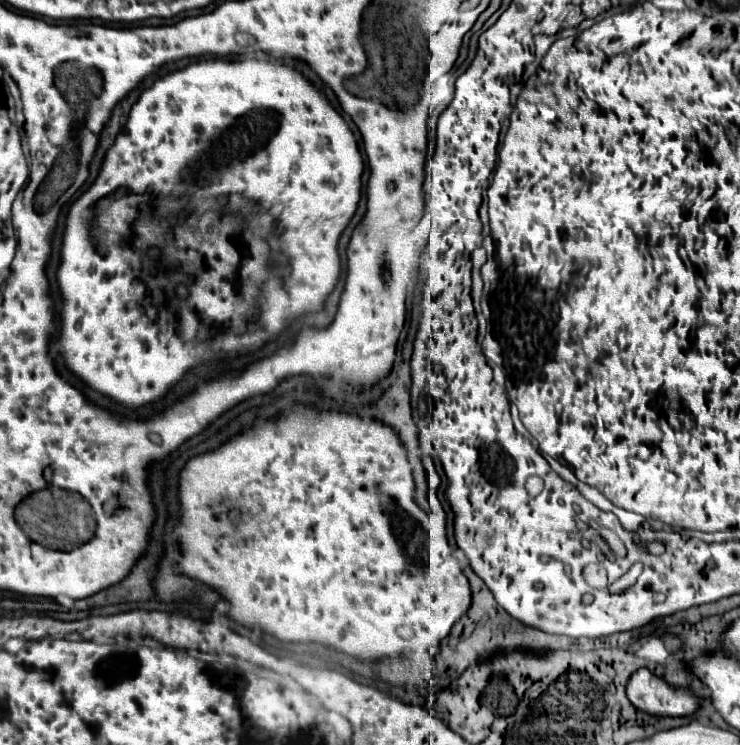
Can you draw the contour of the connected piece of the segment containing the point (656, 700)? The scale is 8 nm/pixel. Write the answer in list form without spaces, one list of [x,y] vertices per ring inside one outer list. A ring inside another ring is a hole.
[[[648,668],[636,670],[628,684],[628,700],[642,712],[658,716],[686,716],[696,712],[698,696],[684,688],[672,688]]]

